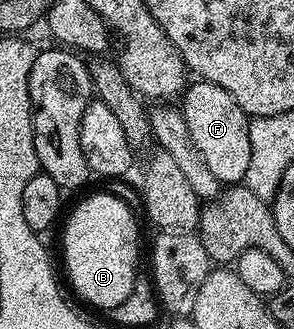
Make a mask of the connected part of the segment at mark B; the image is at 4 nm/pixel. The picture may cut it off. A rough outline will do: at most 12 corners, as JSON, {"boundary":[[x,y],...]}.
{"boundary":[[111,193],[77,202],[67,277],[103,311],[133,291],[139,225]]}

